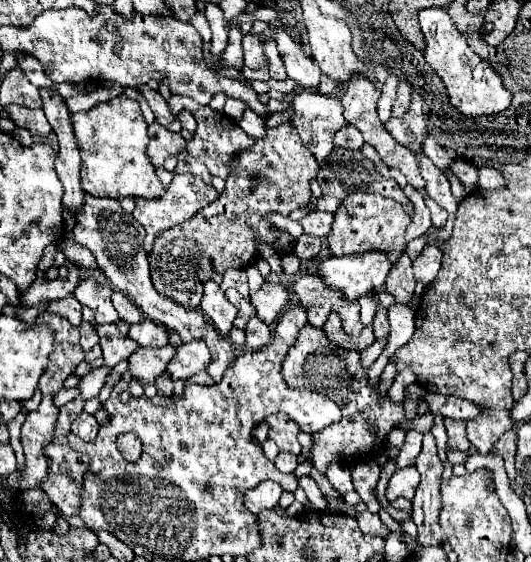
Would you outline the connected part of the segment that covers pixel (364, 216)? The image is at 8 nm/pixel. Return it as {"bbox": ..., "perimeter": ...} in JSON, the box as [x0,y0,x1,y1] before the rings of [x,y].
{"bbox":[327,191,411,265],"perimeter":[[[355,191],[341,203],[341,207],[335,213],[333,231],[327,237],[327,247],[331,255],[355,255],[355,253],[363,255],[369,251],[381,251],[389,257],[391,265],[395,265],[407,249],[405,231],[409,223],[411,217],[403,211],[401,203],[397,203],[395,199],[387,199],[379,193]]]}

